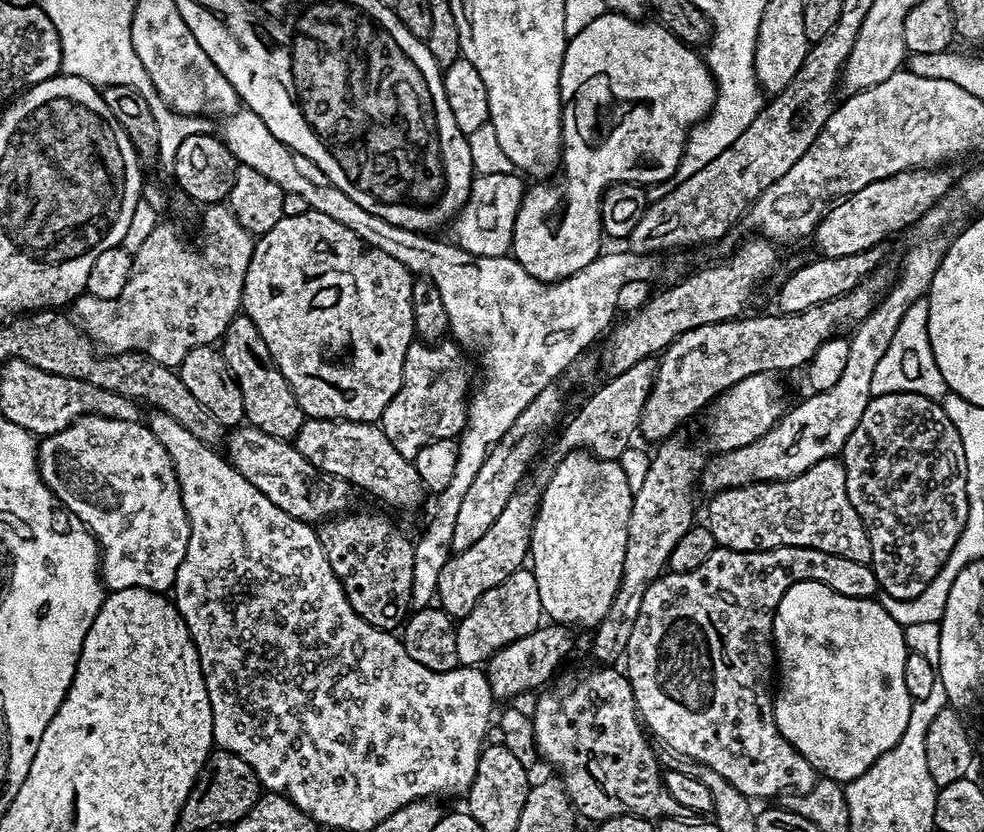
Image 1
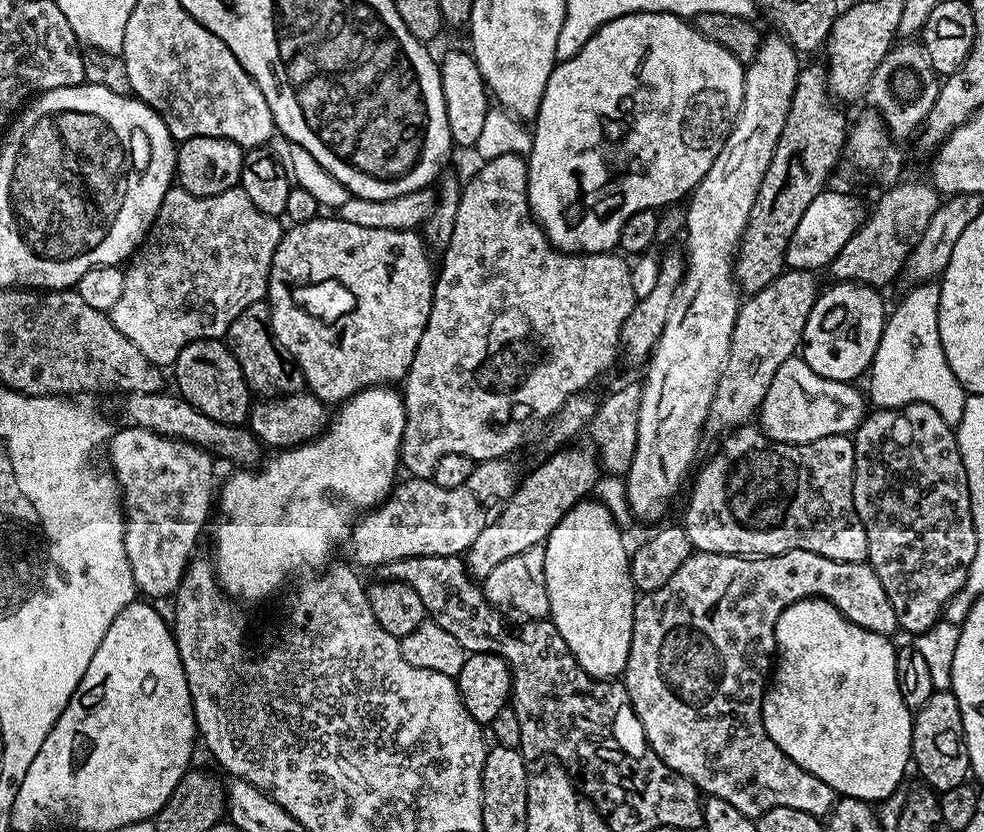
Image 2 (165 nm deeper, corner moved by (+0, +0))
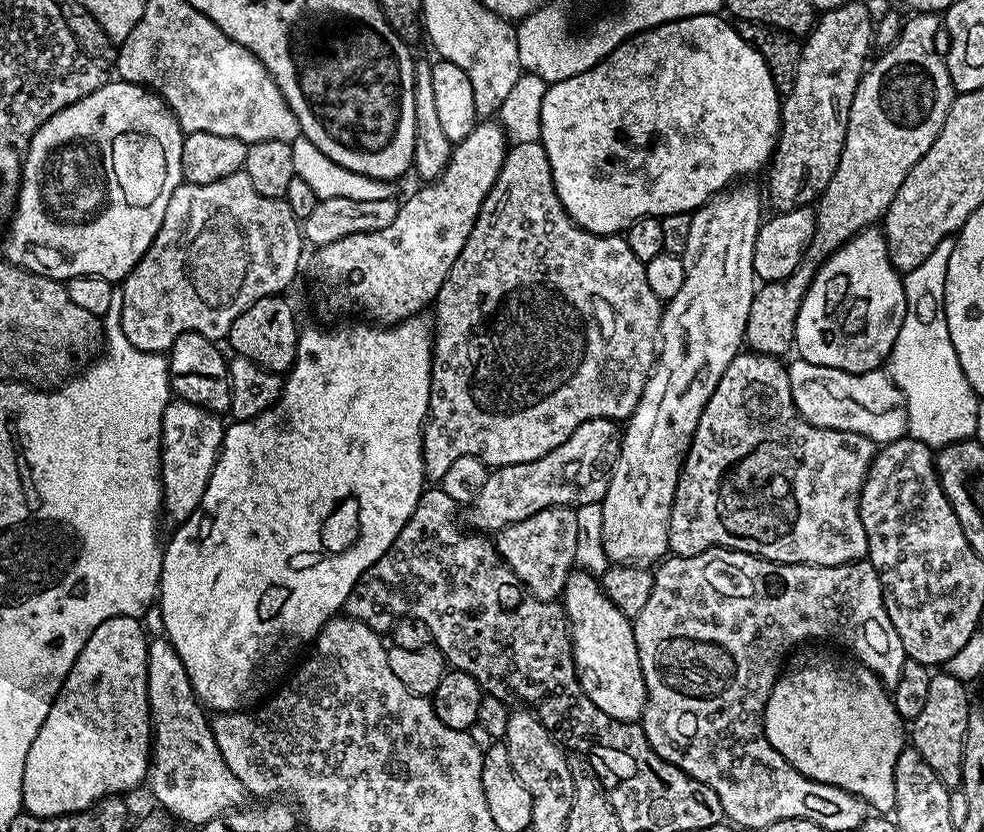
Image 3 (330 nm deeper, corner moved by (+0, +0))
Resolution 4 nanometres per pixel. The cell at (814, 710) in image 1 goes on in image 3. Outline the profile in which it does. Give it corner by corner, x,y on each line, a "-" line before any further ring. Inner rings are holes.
794,660
792,669
790,664
787,670
781,671
764,707
764,736
770,746
803,776
859,796
877,813
891,813
896,807
894,766
898,754
906,747
906,724
900,719
889,689
881,684
880,677
859,662
816,665

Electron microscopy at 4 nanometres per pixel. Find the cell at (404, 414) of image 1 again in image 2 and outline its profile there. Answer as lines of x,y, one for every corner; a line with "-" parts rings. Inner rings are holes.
503,154
483,161
479,166
481,168
473,174
472,181
463,185
458,202
458,218
454,218
454,234
450,234
450,242
442,253
444,261
441,264
439,261
438,271
434,276
430,318
426,322
426,330
422,330
418,350
414,350
414,362
410,362
408,375
402,381
406,426
400,443
400,463
403,471
408,471
409,477
418,480
431,480
438,462
442,462
446,454
466,454
473,462
479,462
499,460
512,454
508,452
515,448
522,447
527,442
528,435
539,424
547,425
571,396
588,390
618,360
618,353
621,351
620,331
638,303
631,281
632,270
623,255
612,252
559,252
546,238
539,222
532,217
528,205
528,162
523,155

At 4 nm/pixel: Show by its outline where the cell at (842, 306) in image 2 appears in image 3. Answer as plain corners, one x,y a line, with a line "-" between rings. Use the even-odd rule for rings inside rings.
873,226
850,238
823,264
798,310
795,351
799,359
843,372
875,372
887,361
906,318
906,294
901,273
890,262
883,231

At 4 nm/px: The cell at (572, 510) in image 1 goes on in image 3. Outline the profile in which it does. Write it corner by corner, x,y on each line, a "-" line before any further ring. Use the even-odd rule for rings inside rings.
583,570
573,571
569,576
562,593
562,605
570,625
572,663
576,667
581,689
589,696
591,702
610,718
639,721
644,715
644,703
647,702
648,695
632,629
633,621
624,616
622,610
614,606
614,602
610,602
610,598
604,593
601,581
593,573

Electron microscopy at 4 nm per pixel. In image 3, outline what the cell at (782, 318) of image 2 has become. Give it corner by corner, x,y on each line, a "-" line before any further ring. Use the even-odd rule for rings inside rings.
917,12
909,17
909,20
907,17
903,21
900,34
894,43
887,45
876,61
871,61
870,67
858,82
858,90
850,106
844,149
838,158
834,178
830,178
826,190
820,193
815,205
814,238
805,250
802,262
786,278
761,283
756,289
754,302
750,302
750,318
746,322
744,339
747,347
759,355
780,358
783,357
783,352
793,351
798,310
806,298
813,278
816,277
816,271
847,240
883,221
890,202
894,202
894,194
898,194
898,186
906,182
906,174
914,170
922,154
926,154
926,150
934,146
934,138
938,138
946,122
946,114
954,99
954,89
945,57
936,53
936,35
941,35
942,32
941,17
934,12

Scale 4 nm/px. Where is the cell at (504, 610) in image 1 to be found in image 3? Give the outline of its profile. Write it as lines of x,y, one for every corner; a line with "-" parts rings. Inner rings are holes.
547,508
522,518
522,522
508,524
501,532
495,533
494,543
504,564
520,579
527,595
535,600
559,601
569,576
576,564
576,547
578,546
578,518
576,508

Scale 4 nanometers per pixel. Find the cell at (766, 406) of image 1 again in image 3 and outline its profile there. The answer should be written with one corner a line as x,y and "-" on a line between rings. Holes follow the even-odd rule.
799,358
793,359
793,364
787,365
790,378
790,394
794,398
796,413
806,422
819,428
842,430
862,434
872,439
872,443
883,446
895,440
905,439
908,432
907,403
898,386
888,374
877,370
875,372
843,372
830,366
818,366
814,362
806,362

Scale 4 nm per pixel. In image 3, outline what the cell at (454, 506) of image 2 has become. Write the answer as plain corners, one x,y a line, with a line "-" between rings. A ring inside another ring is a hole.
594,418
582,422
582,426
578,426
562,446
534,462
491,469
486,486
482,486
472,503
467,505
468,520
472,523
469,525
481,534
495,534
508,524
522,522
522,518
538,514
538,510
600,504
610,486
621,439
622,428
617,421

